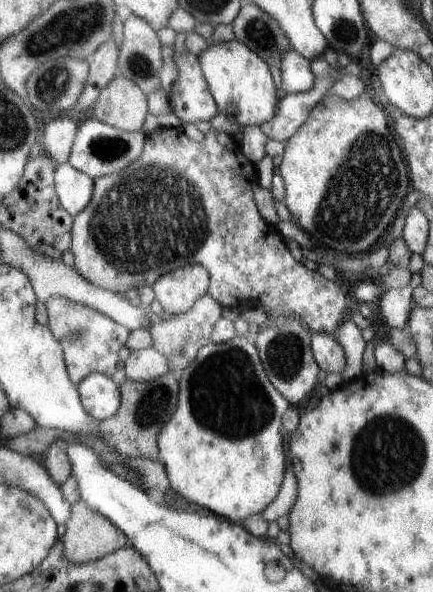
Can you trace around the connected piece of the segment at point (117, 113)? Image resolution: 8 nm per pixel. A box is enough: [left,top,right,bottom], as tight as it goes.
[93,75,148,132]

